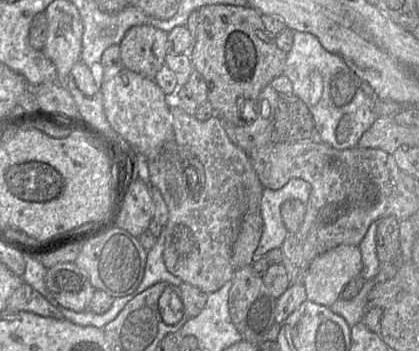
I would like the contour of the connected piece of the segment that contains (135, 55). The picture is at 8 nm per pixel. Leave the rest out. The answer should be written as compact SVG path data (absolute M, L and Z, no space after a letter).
M148 24L131 27L119 45L123 66L154 80L165 64L167 36L167 32Z

